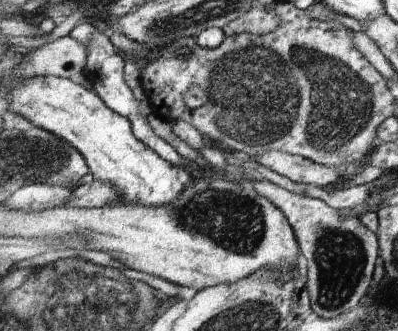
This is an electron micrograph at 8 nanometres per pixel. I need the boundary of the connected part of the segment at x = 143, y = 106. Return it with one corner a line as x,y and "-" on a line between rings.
83,22
75,26
68,34
68,37
73,37
81,41
88,48
89,63
87,69
89,71
89,78
92,80
93,89
105,101
105,104
116,113
127,117
131,121
133,132
139,140
142,140
143,143
147,144
148,147
151,147
154,151
157,151
159,155
163,156
164,159
168,160
171,164
185,167
188,161
175,150
173,145
170,145
165,139
156,136
153,132
148,121
151,113
153,113
150,100
145,97
143,101
139,101
139,99
133,95
133,89
127,84
125,78
125,55
118,51
115,45
111,43
109,35
107,35
105,31
101,33
101,31
95,29
91,23

